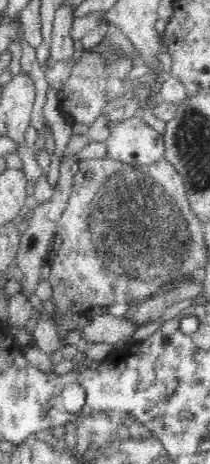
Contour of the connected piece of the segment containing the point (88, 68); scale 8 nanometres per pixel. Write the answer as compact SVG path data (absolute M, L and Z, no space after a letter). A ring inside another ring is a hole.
M103 43L82 52L80 61L71 70L64 88L57 92L57 108L61 119L68 124L80 123L88 127L93 125L102 112L102 108L111 100L120 98L128 84L124 78L133 68L133 61L125 51L115 48L111 43Z

